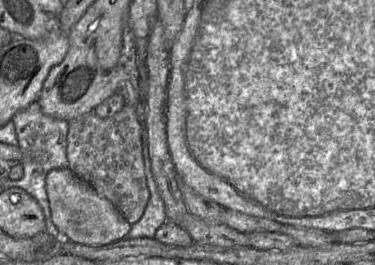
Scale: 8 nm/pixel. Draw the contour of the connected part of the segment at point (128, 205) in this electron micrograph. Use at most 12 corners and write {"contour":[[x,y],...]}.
{"contour":[[136,107],[68,121],[68,169],[131,225],[150,196]]}

